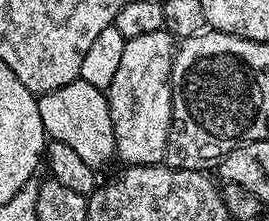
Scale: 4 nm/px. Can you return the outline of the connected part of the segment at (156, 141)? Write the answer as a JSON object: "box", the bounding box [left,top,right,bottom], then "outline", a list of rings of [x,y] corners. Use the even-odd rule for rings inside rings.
{"box":[105,29,177,166],"outline":[[[166,29],[157,33],[145,33],[142,37],[133,37],[127,41],[125,45],[125,54],[121,57],[121,69],[117,69],[116,75],[113,77],[110,87],[106,88],[105,94],[108,101],[109,113],[112,115],[113,133],[116,135],[116,152],[118,158],[124,159],[124,164],[137,166],[145,166],[147,164],[162,164],[167,158],[167,143],[172,142],[171,138],[171,70],[175,61],[175,48],[177,40],[174,35],[170,35]]]}

